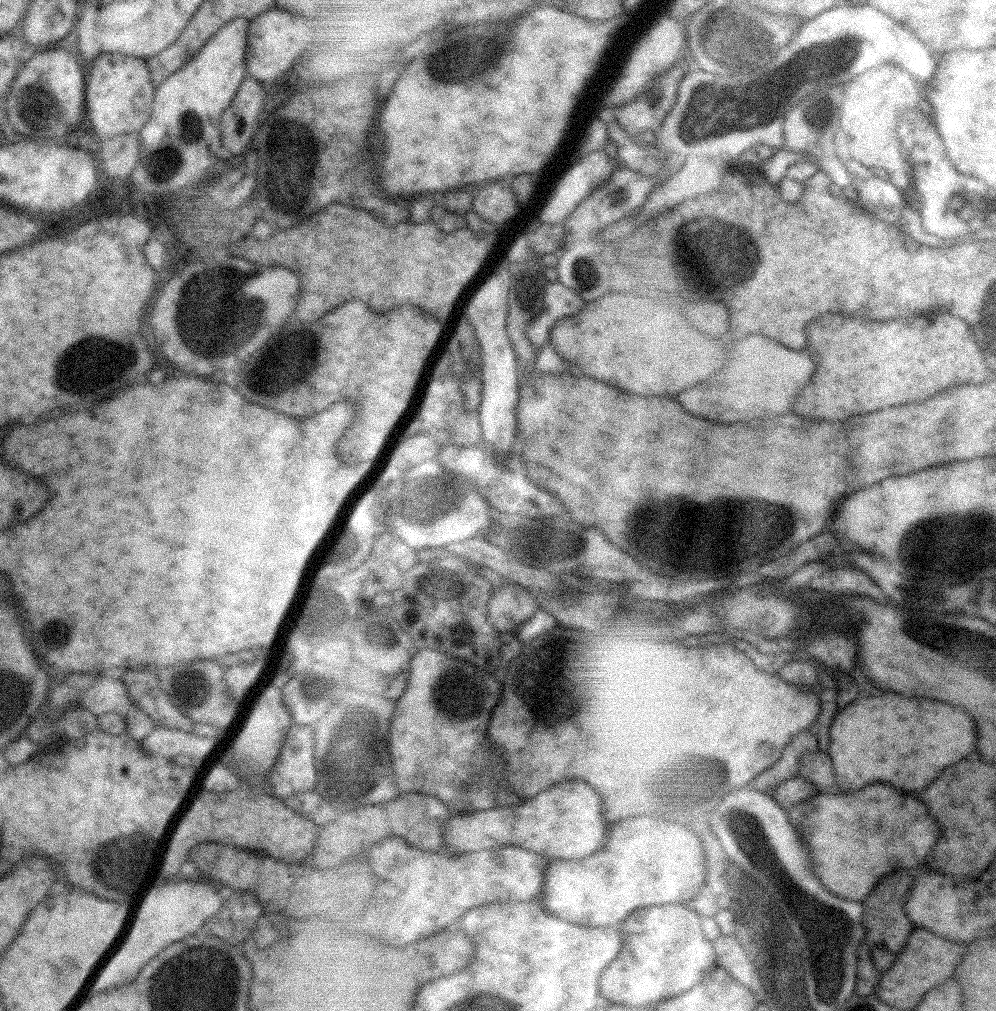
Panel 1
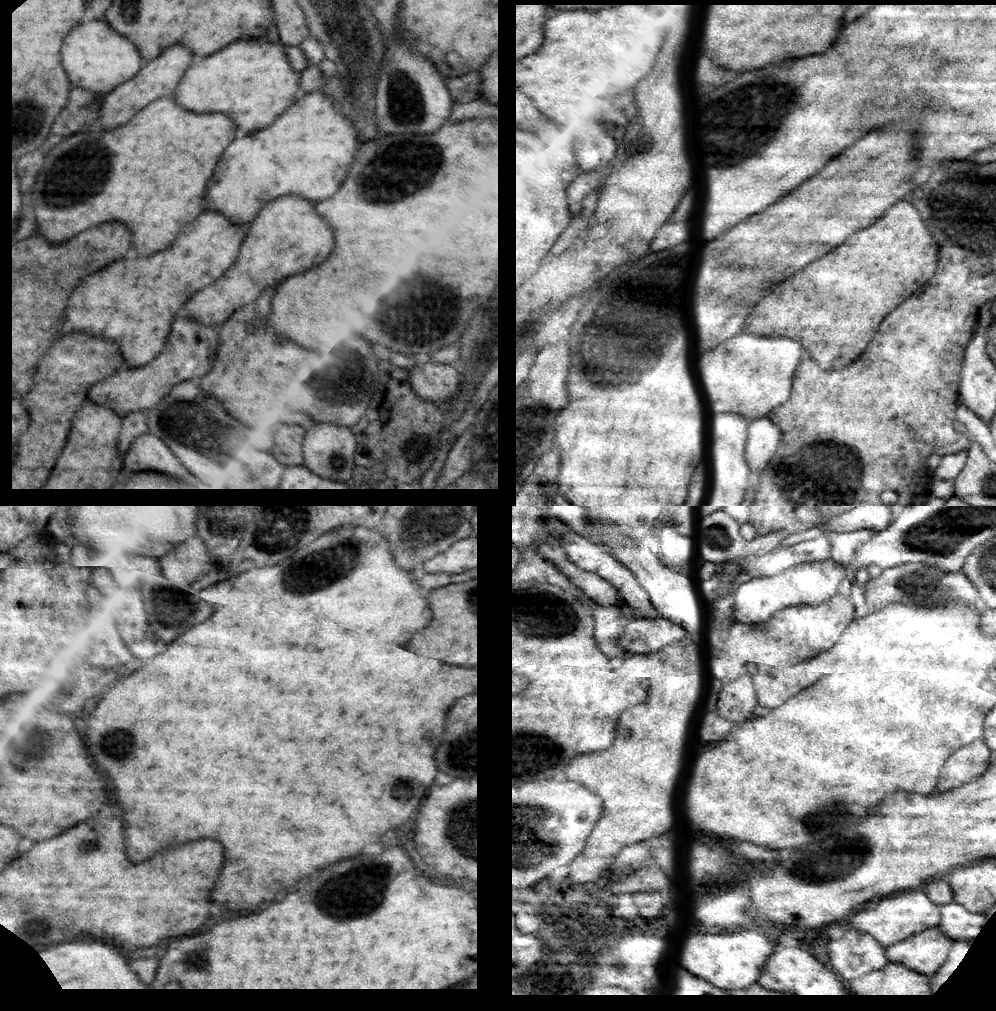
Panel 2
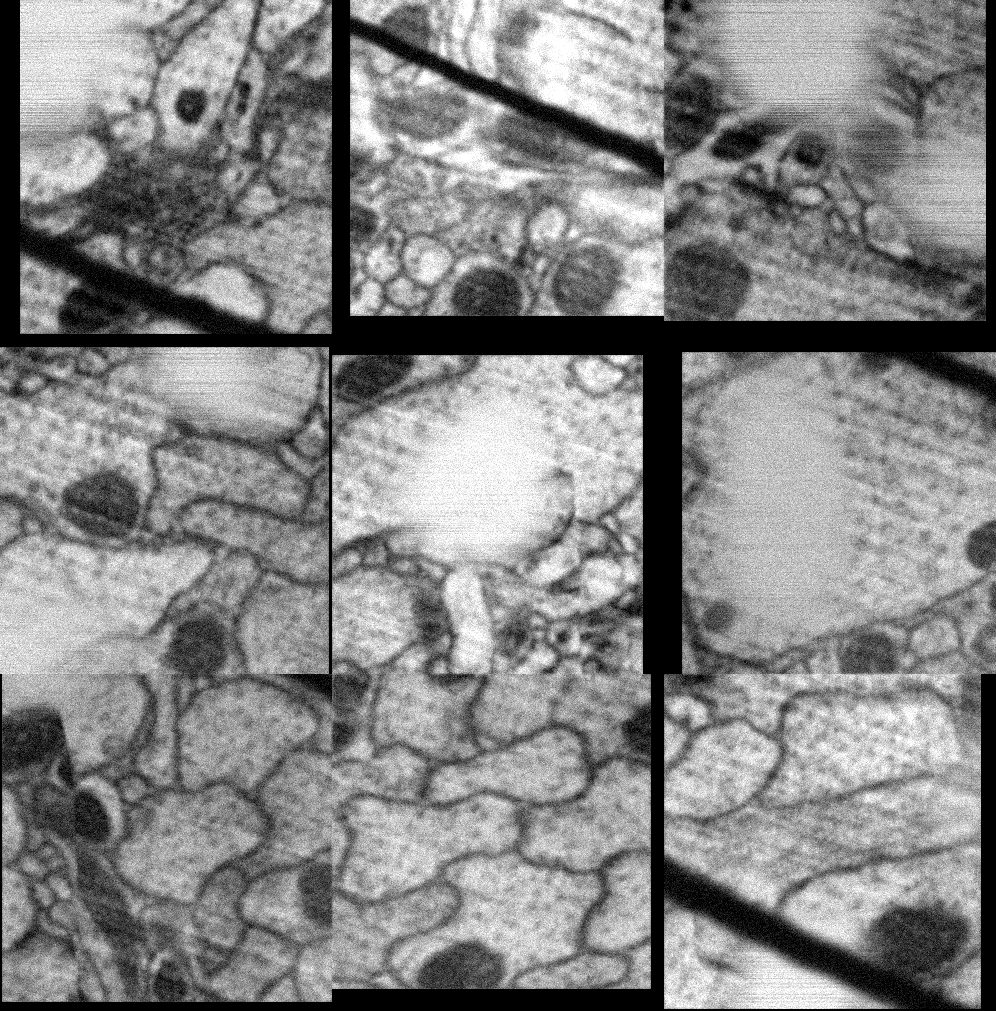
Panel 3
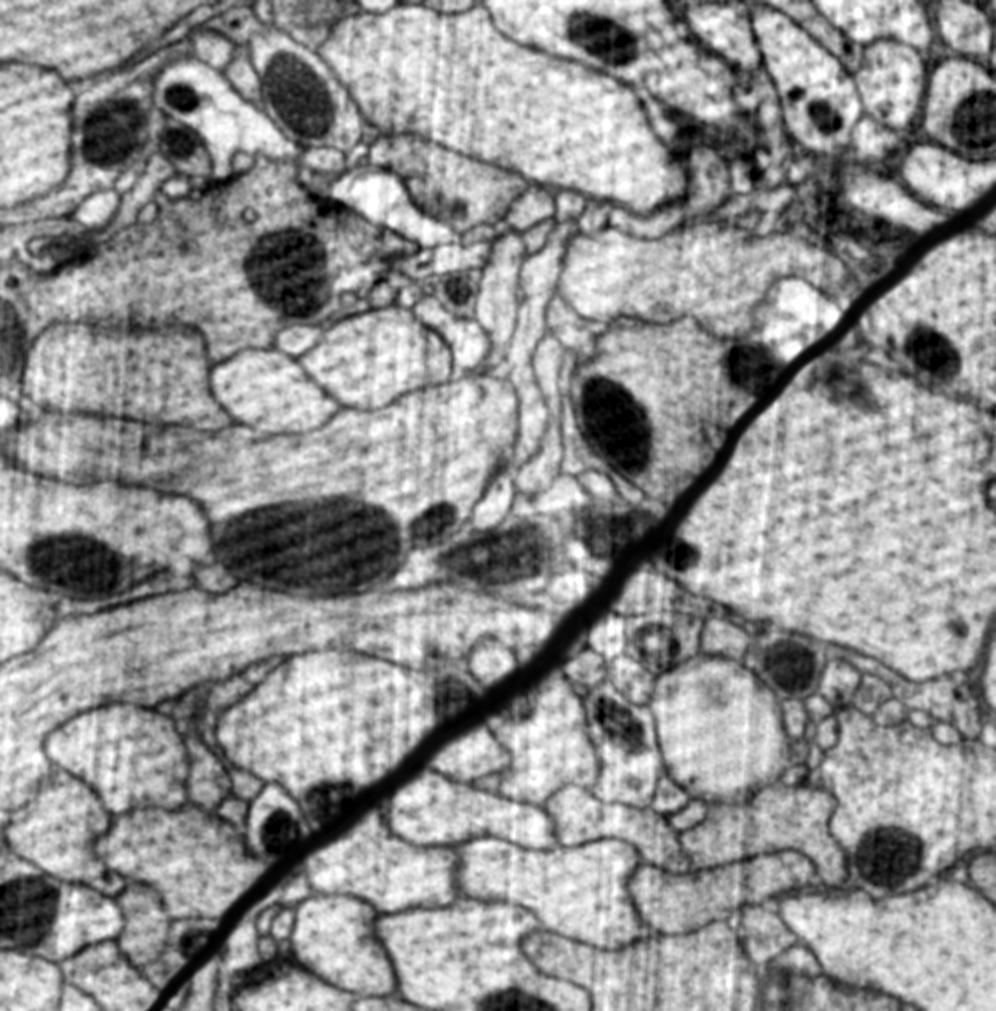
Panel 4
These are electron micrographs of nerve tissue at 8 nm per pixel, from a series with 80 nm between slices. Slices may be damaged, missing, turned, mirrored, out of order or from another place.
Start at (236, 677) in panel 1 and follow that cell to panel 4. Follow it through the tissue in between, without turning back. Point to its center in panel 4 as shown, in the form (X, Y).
(722, 639)

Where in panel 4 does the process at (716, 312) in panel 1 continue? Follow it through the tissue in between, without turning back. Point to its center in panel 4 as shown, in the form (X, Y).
(298, 340)

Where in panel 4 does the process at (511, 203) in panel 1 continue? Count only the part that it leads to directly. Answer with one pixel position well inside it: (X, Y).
(534, 207)

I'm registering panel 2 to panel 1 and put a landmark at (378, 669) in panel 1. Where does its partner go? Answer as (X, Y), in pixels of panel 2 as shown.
(308, 444)

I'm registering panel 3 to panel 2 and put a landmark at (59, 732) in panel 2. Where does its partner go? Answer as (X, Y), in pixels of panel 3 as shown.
(697, 666)

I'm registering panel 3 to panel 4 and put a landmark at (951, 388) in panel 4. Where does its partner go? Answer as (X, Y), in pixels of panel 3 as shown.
(725, 365)

